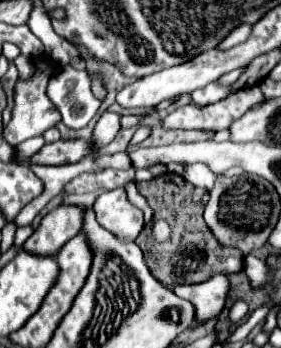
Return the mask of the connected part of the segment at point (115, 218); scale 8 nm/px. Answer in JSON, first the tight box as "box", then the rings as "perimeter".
{"box":[93,189,143,241],"perimeter":[[[125,189],[103,193],[95,201],[93,211],[97,215],[97,223],[119,239],[135,241],[139,231],[143,229],[143,211],[131,205]]]}

